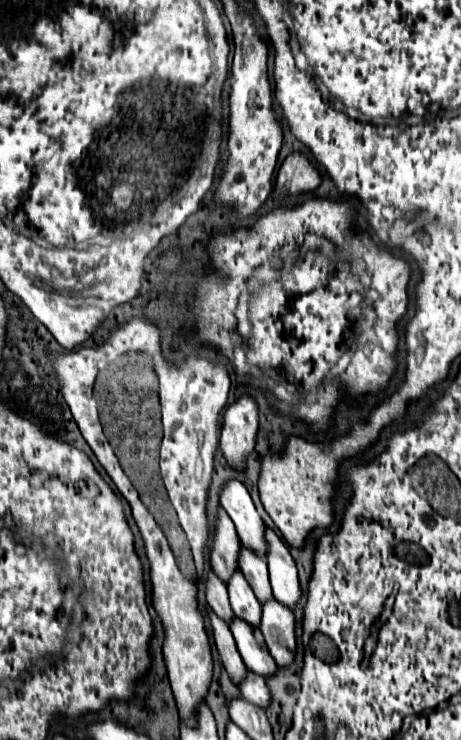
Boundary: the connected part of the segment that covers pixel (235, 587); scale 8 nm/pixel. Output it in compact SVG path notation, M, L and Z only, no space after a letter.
M234 572L234 576L228 582L228 594L230 604L234 608L234 614L240 616L244 622L258 628L260 624L260 602L256 600L250 584L246 582L242 572Z

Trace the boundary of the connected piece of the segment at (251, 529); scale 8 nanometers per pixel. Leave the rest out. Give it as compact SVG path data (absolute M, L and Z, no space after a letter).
M238 480L226 482L226 486L220 490L220 504L232 518L236 532L242 540L242 546L258 556L266 556L268 554L268 544L264 540L266 524L256 512L246 486Z

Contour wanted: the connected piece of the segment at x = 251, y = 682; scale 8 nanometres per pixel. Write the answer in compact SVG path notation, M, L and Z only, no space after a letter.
M248 672L244 684L240 684L240 694L244 700L260 706L260 708L268 708L268 700L270 700L270 692L266 686L266 680L260 676L254 676L252 672Z

